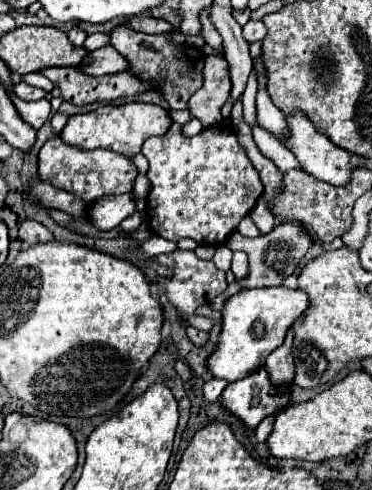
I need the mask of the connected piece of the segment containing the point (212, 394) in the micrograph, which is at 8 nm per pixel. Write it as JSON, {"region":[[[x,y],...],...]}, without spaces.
{"region":[[[213,378],[203,384],[202,391],[204,398],[209,402],[216,402],[220,398],[228,382],[222,379]]]}

